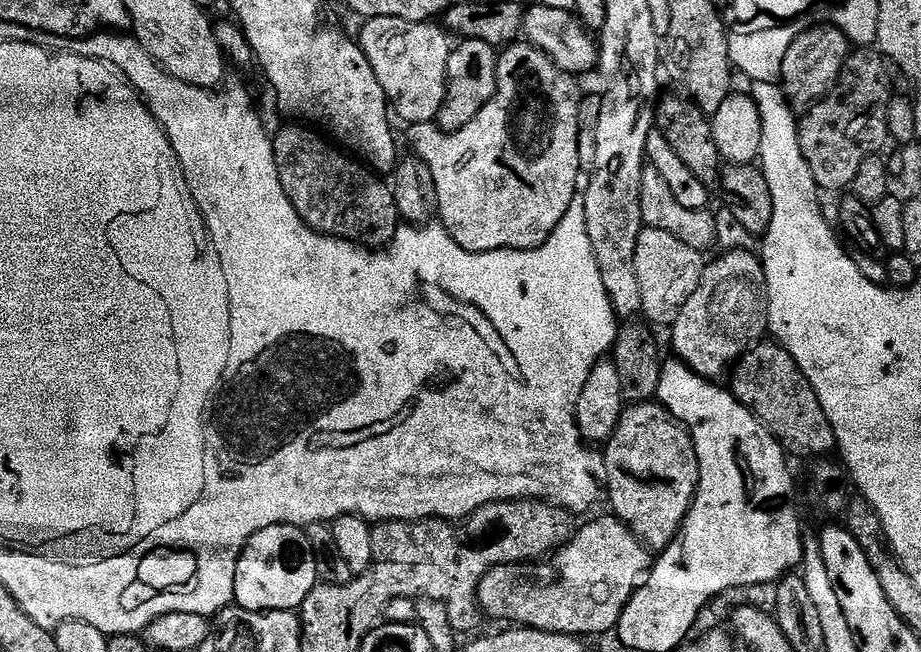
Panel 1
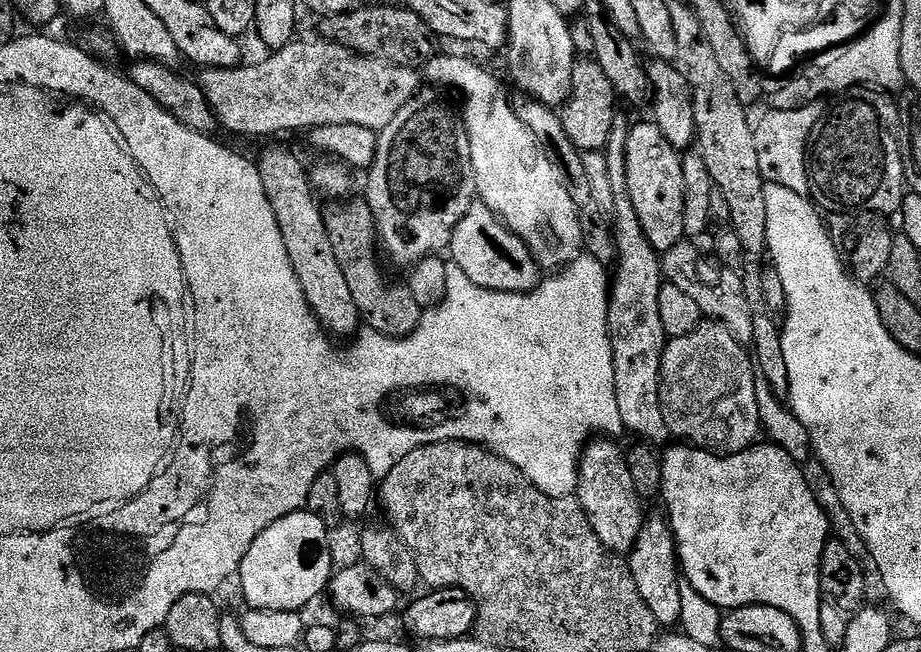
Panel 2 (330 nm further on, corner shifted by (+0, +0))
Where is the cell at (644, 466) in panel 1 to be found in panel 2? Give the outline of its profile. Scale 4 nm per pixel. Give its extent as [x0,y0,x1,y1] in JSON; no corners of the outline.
[626,519,682,630]

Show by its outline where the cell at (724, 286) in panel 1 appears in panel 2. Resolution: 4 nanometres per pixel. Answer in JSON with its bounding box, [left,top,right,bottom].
[660,319,760,454]

